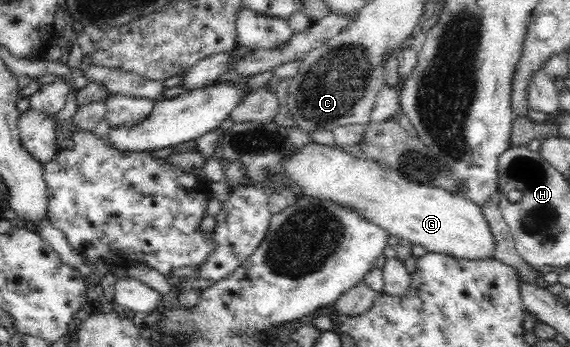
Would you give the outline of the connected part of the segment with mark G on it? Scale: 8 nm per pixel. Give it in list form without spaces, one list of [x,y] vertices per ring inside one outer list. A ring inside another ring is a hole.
[[[314,141],[294,157],[286,159],[284,166],[288,178],[302,186],[304,196],[331,199],[355,207],[405,244],[422,245],[430,253],[447,255],[456,260],[482,262],[495,259],[494,234],[482,208],[464,195],[412,183],[391,171],[382,171],[371,161],[356,159],[335,146]]]

